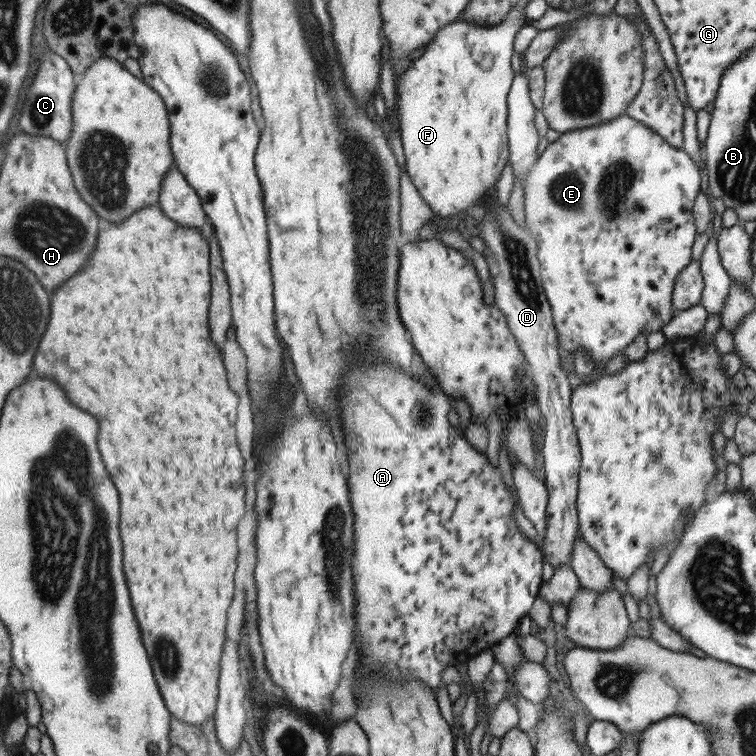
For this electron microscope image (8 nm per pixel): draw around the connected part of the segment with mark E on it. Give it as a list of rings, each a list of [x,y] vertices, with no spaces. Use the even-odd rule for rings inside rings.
[[[623,114],[595,126],[561,133],[559,138],[548,143],[535,159],[522,184],[524,226],[527,232],[534,236],[542,291],[550,306],[558,344],[565,350],[565,356],[570,363],[575,350],[582,348],[589,354],[595,366],[603,367],[611,356],[623,354],[627,344],[631,344],[643,330],[646,330],[646,334],[649,334],[649,331],[660,331],[671,320],[676,311],[671,302],[675,277],[692,261],[691,244],[696,233],[692,206],[700,190],[699,168],[686,152],[669,146],[644,124]]]

